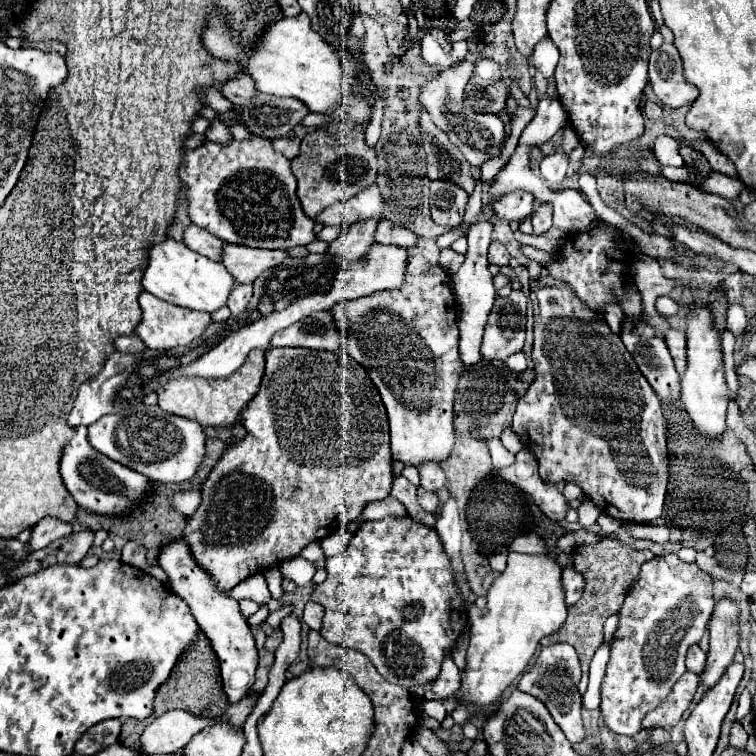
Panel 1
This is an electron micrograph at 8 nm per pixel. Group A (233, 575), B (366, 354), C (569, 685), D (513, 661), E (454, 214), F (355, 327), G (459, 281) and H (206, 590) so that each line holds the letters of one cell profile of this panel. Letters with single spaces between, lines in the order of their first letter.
A
B F
C
D
E
G
H

